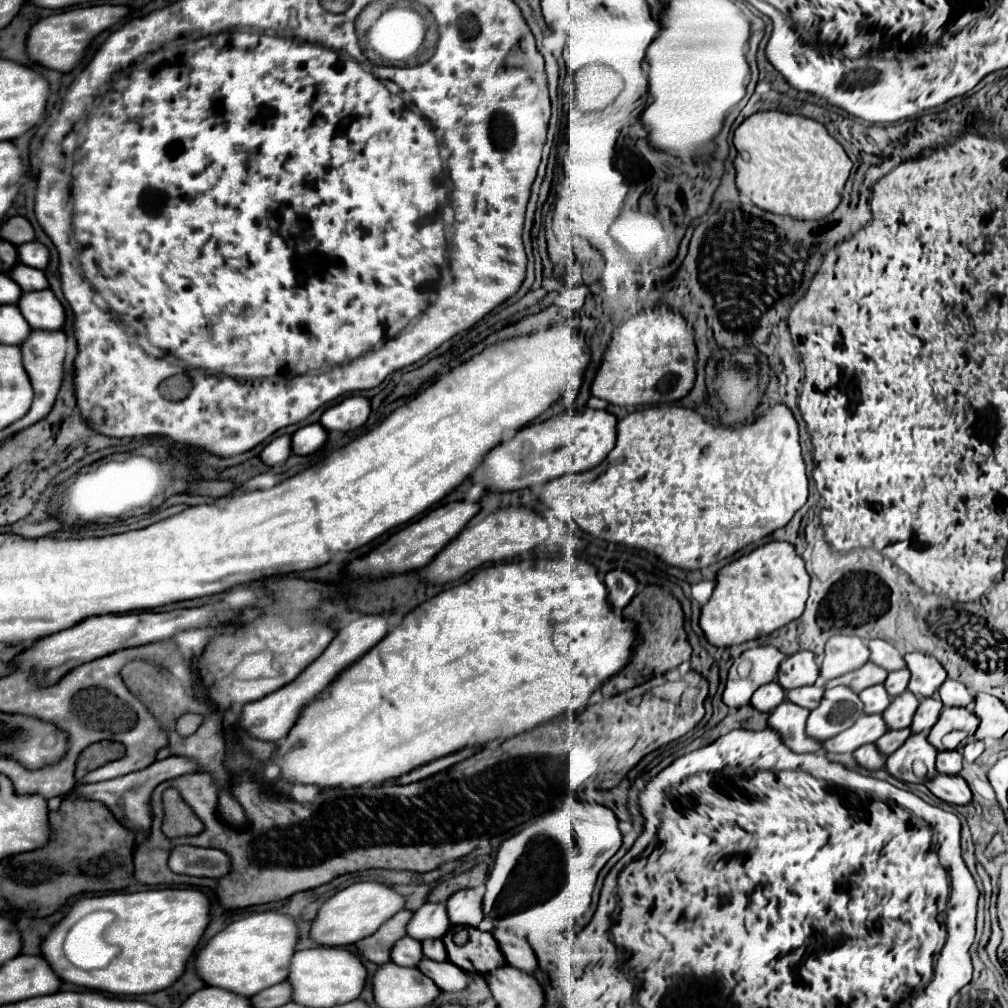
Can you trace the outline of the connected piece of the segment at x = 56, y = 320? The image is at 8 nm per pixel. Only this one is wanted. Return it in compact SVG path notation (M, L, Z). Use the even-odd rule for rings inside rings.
M48 288L22 294L18 308L34 330L60 330L66 320L62 304Z

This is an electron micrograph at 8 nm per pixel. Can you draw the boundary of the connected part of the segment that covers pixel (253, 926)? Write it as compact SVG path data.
M260 912L228 924L222 932L212 936L208 944L196 954L194 968L204 984L236 992L240 996L254 996L288 976L288 964L298 940L296 922L280 912Z

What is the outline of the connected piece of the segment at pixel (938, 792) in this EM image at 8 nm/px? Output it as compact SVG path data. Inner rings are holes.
M938 774L936 778L926 782L926 788L936 798L940 798L942 802L948 802L948 804L960 804L962 806L962 804L968 804L972 800L972 792L970 792L970 788L962 776Z

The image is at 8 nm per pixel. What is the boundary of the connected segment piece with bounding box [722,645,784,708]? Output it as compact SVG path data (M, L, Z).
M760 645L742 652L728 672L728 682L722 694L724 704L730 708L746 706L754 690L776 678L782 660L784 654L770 645Z

